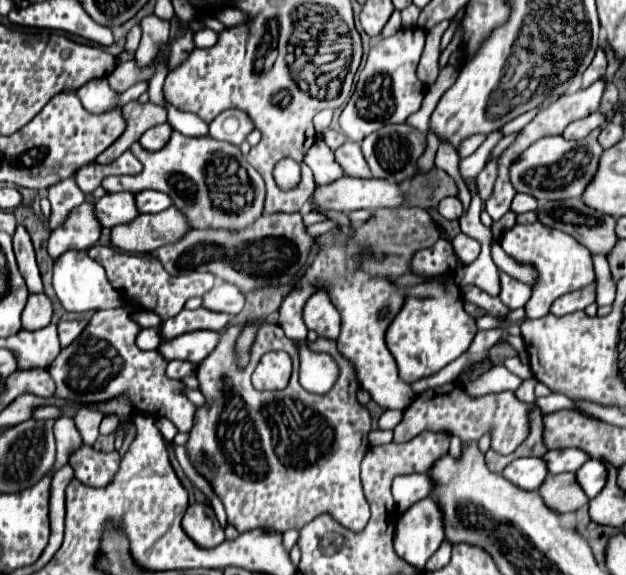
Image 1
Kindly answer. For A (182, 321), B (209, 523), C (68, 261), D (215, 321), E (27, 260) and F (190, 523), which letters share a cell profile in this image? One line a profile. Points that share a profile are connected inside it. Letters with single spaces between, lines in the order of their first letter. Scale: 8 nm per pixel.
A D
B F
C
E

